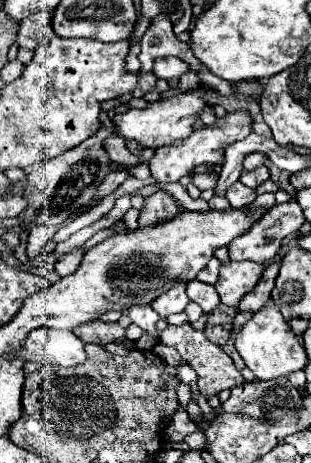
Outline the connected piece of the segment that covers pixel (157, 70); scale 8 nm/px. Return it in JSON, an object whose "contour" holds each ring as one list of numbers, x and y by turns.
{"contour":[[158,57,154,61,154,69,152,73,158,79,174,79,174,77,182,77,188,71,188,65,184,61,180,61,178,57]]}

